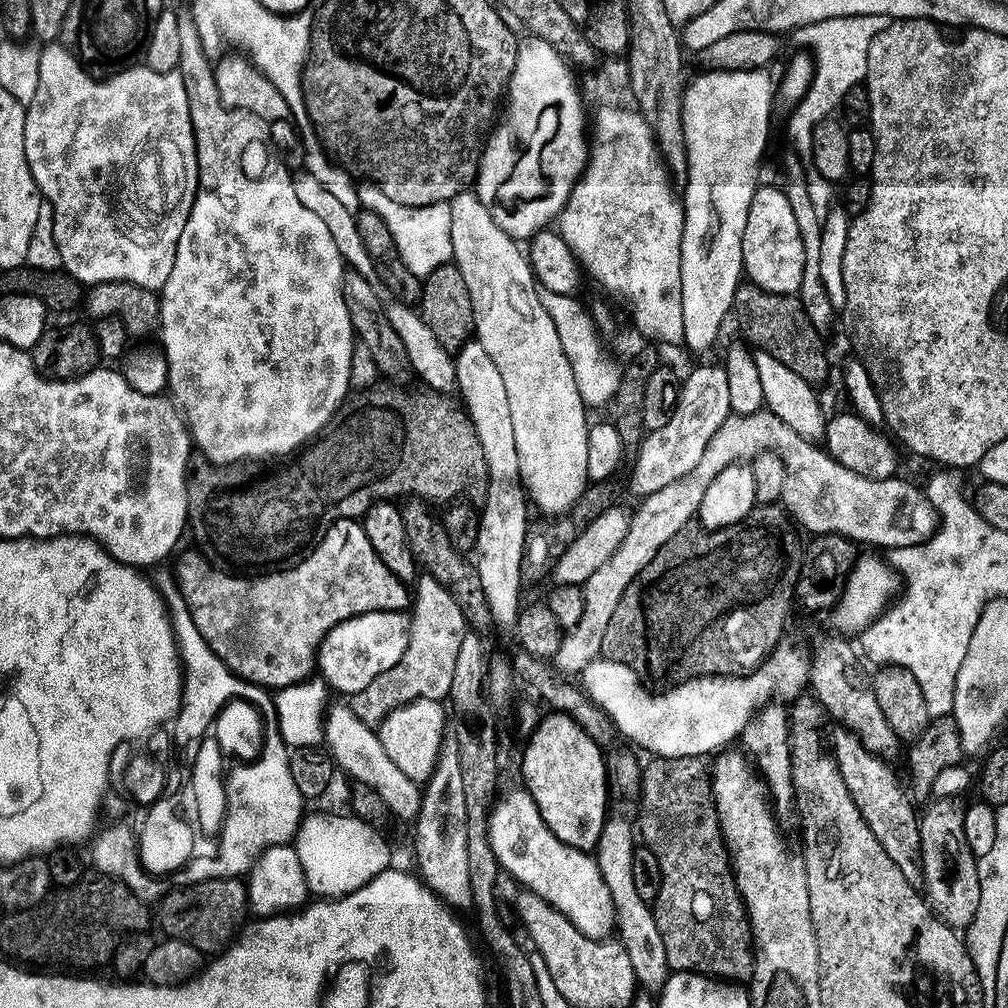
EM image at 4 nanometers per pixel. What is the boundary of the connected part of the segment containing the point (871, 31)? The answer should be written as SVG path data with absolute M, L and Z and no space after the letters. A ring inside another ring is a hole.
M860 18L831 19L828 22L815 23L814 26L798 28L792 34L795 44L812 51L815 77L812 87L818 93L833 92L838 99L844 100L858 85L867 81L869 72L870 46L876 37L877 29L871 21Z

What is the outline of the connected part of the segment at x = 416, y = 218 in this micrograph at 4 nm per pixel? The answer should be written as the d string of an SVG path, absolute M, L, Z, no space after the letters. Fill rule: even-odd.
M364 182L359 185L360 207L365 212L378 214L390 226L390 234L394 234L394 242L398 246L398 254L402 254L402 262L421 282L428 279L434 270L453 263L454 242L450 218L452 210L448 204L435 204L425 208L403 208L398 206L380 188Z

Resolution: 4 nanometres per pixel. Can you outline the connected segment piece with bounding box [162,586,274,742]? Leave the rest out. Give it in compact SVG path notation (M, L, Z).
M172 586L162 592L162 600L170 613L171 631L175 635L175 643L178 645L178 655L182 661L184 678L180 712L172 728L174 742L180 739L180 732L188 732L188 736L196 736L196 732L205 732L208 728L208 716L212 716L212 712L217 712L222 716L220 704L224 704L224 700L228 700L228 696L243 694L243 696L248 696L248 700L252 700L252 704L260 704L264 708L268 708L274 703L273 697L265 689L241 680L218 659L214 650L210 650L210 646L202 638L202 634L198 634L198 630L194 626L194 618L190 618L190 610L182 598L179 587Z

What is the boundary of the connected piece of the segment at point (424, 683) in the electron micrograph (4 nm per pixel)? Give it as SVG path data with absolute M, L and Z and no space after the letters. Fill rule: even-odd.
M431 574L421 575L414 588L414 607L410 612L409 645L405 657L398 666L374 679L366 690L351 697L352 712L358 714L362 722L379 726L402 706L410 706L419 700L447 701L454 686L459 647L469 626L462 606L458 606L452 591Z

